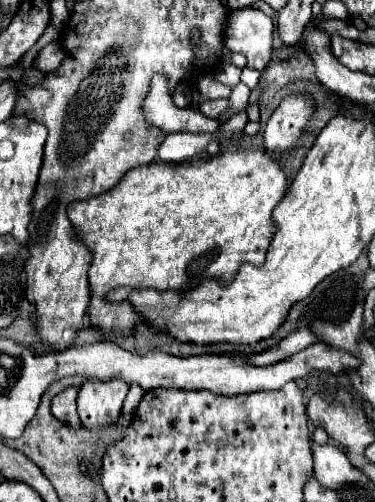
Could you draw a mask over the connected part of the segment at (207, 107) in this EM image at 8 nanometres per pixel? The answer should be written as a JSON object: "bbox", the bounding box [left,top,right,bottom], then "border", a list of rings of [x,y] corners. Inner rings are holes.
{"bbox":[199,98,228,119],"border":[[[221,98],[217,100],[207,100],[201,104],[199,110],[207,117],[217,119],[219,118],[228,108],[228,98]]]}

